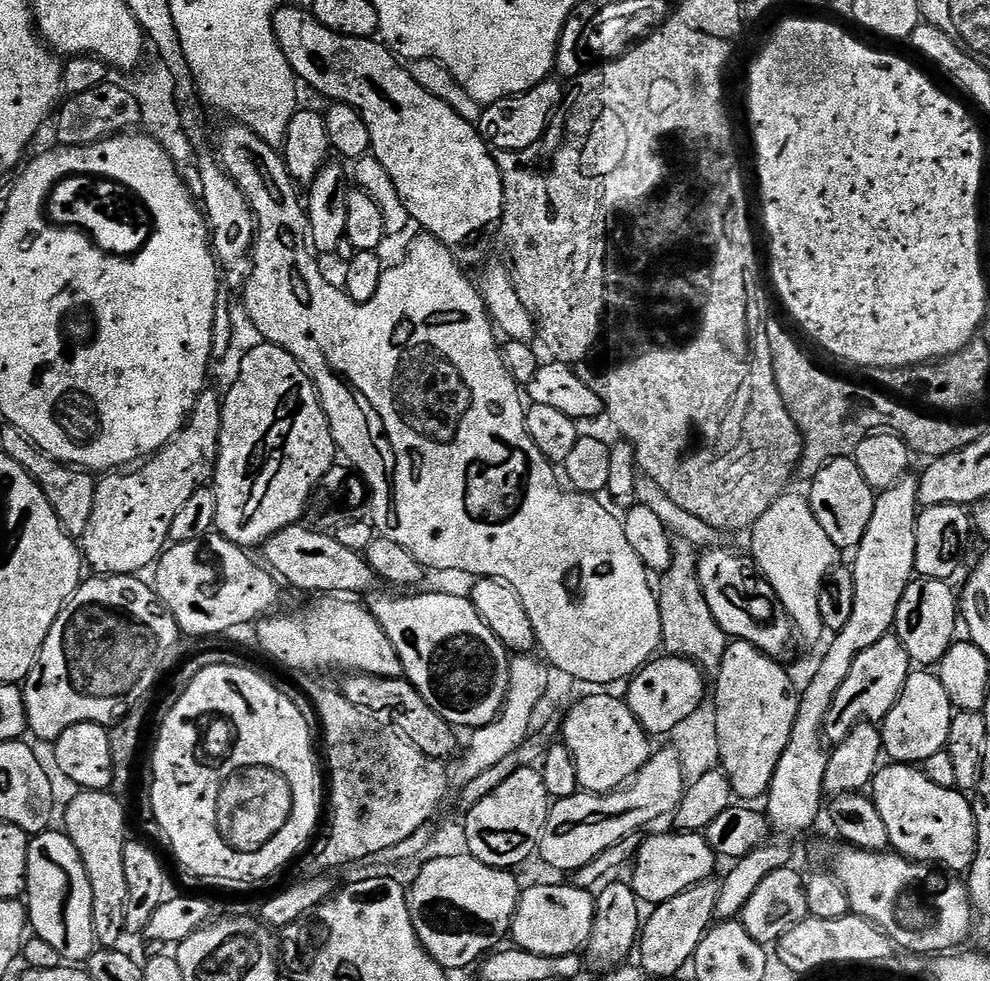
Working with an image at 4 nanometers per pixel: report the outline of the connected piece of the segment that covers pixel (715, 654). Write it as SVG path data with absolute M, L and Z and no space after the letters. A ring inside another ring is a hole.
M677 539L672 546L672 561L663 573L664 589L659 589L660 621L662 622L662 648L667 655L680 656L694 662L705 673L714 674L722 666L730 637L718 626L710 606L706 606L706 594L700 588L696 562L698 549L686 540Z

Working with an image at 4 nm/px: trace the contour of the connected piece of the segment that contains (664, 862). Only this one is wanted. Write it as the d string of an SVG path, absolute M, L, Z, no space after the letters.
M671 831L664 832L661 836L649 835L636 851L636 859L630 868L630 883L636 892L636 899L648 906L666 902L674 898L674 894L682 894L682 890L701 884L713 875L712 871L718 863L716 851L708 845L707 835L699 832Z

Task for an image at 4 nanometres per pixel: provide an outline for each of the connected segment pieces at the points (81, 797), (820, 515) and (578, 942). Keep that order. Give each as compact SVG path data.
M77 791L74 802L63 809L63 831L68 833L70 842L86 866L86 878L90 878L92 895L92 921L96 943L100 948L115 948L126 936L126 858L124 848L130 842L128 836L128 816L124 813L125 801L113 796L111 791Z
M845 458L832 460L810 481L810 490L806 495L810 510L814 510L814 518L822 530L834 542L837 550L855 550L862 542L862 534L866 534L866 526L870 526L870 514L874 514L874 502L877 493L862 478L862 470L858 470L855 459Z
M568 882L536 884L533 888L525 887L520 893L510 940L515 947L530 954L565 956L571 952L579 953L587 945L595 917L596 902L589 889L578 888Z

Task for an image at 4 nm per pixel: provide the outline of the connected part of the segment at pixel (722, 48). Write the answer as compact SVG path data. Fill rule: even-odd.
M668 18L664 23L656 28L655 31L649 31L639 42L633 43L619 58L609 59L607 62L600 62L597 68L581 71L580 75L575 80L571 81L570 87L565 91L562 101L562 108L564 112L557 115L552 123L548 126L548 131L544 133L542 141L542 149L548 155L548 168L536 168L540 164L540 160L536 156L529 155L527 157L528 164L532 168L519 168L516 165L518 160L517 153L514 152L496 152L496 164L500 167L500 177L502 178L502 186L504 187L504 209L502 210L502 218L498 225L498 233L500 232L500 244L504 247L504 252L508 255L507 269L509 276L514 282L514 290L518 290L518 298L522 298L522 306L526 306L526 310L530 310L533 320L536 322L538 329L539 343L544 343L550 351L553 352L555 359L561 364L570 364L578 378L582 378L582 382L586 382L586 386L590 386L590 390L594 390L601 398L604 399L604 410L607 419L612 419L614 427L620 431L619 435L627 440L636 451L636 462L639 471L643 473L647 479L652 480L658 486L662 486L662 490L670 498L670 502L678 502L678 506L682 506L682 510L686 510L686 514L694 514L694 518L702 518L702 522L706 522L706 526L716 529L717 533L724 534L724 532L736 532L739 528L744 530L751 529L752 525L756 523L758 518L762 518L762 514L766 514L766 510L770 508L772 503L778 499L779 496L785 495L788 484L788 479L793 475L797 475L800 467L800 459L804 453L804 439L798 430L798 426L794 422L794 418L790 418L790 410L786 410L786 402L782 402L782 394L776 389L776 379L774 378L774 370L772 369L772 355L770 354L770 342L766 338L766 326L764 321L766 313L764 313L764 304L760 301L760 280L756 277L756 244L752 241L752 224L748 221L748 192L744 189L744 172L740 169L740 156L736 153L736 136L732 133L732 120L728 117L728 108L724 105L724 71L728 68L728 59L732 56L733 45L727 40L719 40L718 38L710 38L707 34L696 33L690 29L689 26L673 21ZM686 64L688 64L688 72L690 78L686 78ZM654 76L672 76L678 86L682 88L682 102L678 102L682 114L676 114L674 124L672 126L660 126L660 116L658 116L658 126L656 126L656 116L652 114L652 82ZM724 408L724 414L720 416L720 424L718 424L717 436L708 436L708 432L692 432L692 436L688 436L688 444L684 444L684 456L676 454L676 446L682 446L682 436L686 434L686 428L690 424L692 416L698 414L708 414L708 412L720 412Z

